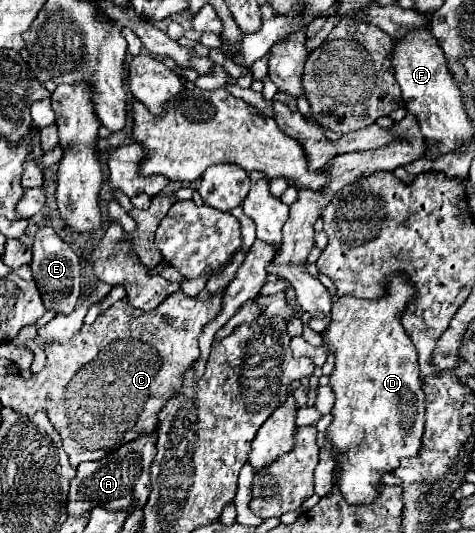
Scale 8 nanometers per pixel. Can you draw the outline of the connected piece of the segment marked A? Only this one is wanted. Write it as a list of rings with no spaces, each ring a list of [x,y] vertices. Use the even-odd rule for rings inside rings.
[[[157,429],[151,433],[143,433],[137,437],[137,441],[129,441],[129,445],[121,445],[121,449],[115,449],[113,453],[105,455],[105,459],[99,461],[85,461],[75,471],[77,475],[69,483],[69,501],[67,501],[67,515],[69,517],[81,517],[81,513],[91,513],[93,507],[105,505],[105,509],[129,509],[133,501],[133,513],[135,509],[143,509],[145,501],[151,493],[151,477],[149,469],[153,463],[153,457],[157,455]]]

